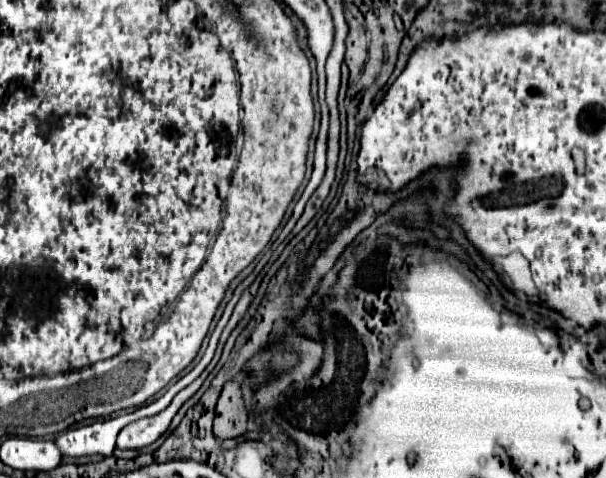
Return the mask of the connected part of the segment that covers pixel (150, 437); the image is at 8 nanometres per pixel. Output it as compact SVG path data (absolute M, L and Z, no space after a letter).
M205 371L199 379L195 379L191 385L187 385L183 391L179 391L171 405L167 409L163 409L159 415L155 417L145 417L145 419L139 419L139 421L133 421L129 423L117 437L117 447L119 449L139 449L139 447L147 447L151 443L155 443L169 427L171 419L175 417L175 413L181 409L181 405L193 397L197 393L197 389L201 387L201 383L205 381L209 371Z

